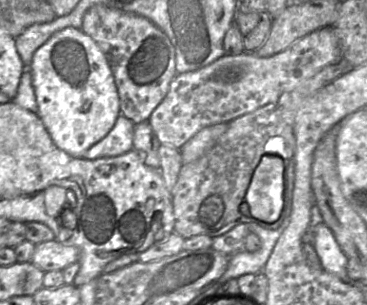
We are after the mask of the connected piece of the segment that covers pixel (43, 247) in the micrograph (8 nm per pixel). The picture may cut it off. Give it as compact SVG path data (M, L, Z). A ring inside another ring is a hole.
M54 239L35 245L31 263L44 272L49 272L63 270L79 259L80 250L77 247L63 245Z

